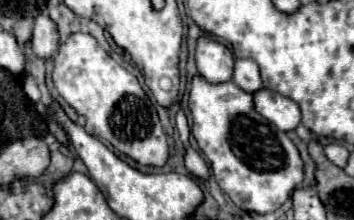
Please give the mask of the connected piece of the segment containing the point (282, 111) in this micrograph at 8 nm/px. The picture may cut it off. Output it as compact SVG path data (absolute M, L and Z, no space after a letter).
M260 88L254 94L254 104L260 116L264 116L268 122L276 124L284 132L294 130L300 124L300 108L288 96Z

